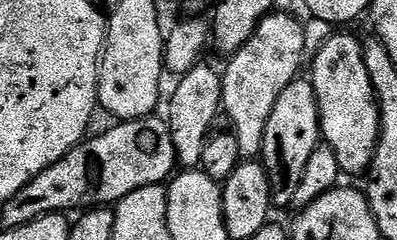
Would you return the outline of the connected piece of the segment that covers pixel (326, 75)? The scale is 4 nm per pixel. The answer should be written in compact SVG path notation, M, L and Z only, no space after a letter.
M337 34L327 39L313 62L311 81L317 93L324 145L335 152L342 175L364 175L372 167L377 154L377 142L381 139L381 112L371 76L365 67L362 43L357 43L349 34Z

